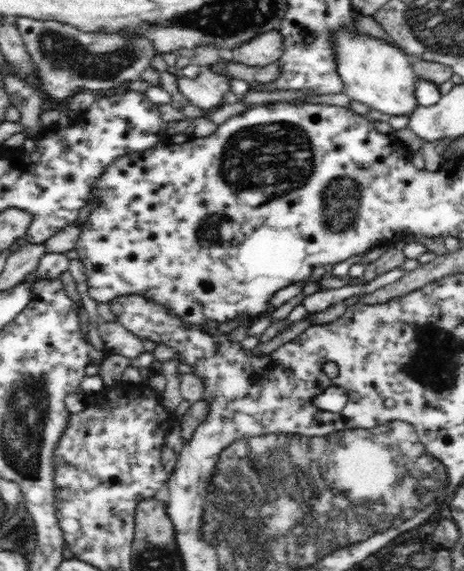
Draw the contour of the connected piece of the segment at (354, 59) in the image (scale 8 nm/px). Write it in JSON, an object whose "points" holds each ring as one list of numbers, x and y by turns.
{"points":[[345,32,341,34,338,56,338,74,342,78,343,93,352,100,388,115,411,114,418,106,414,96,418,77,411,64,412,58,402,48,368,35,352,36]]}

